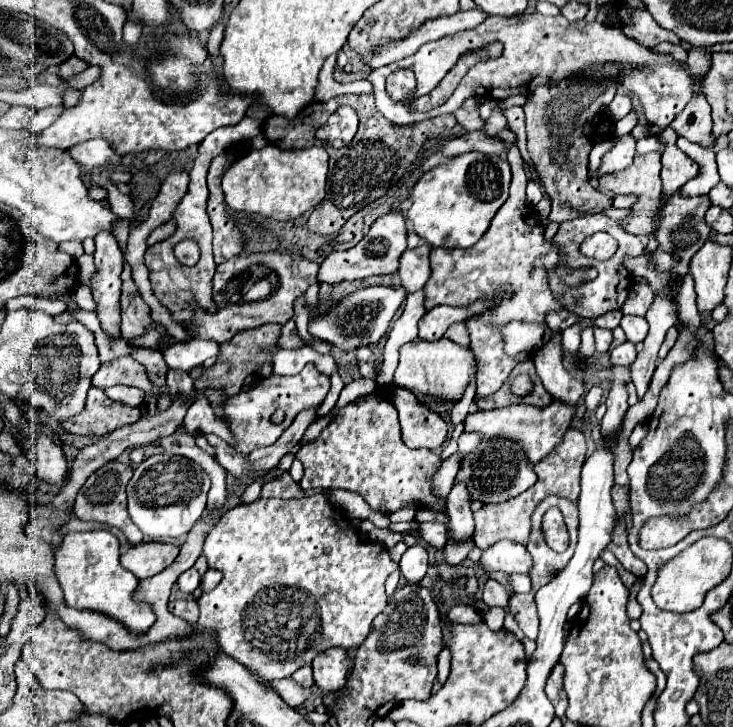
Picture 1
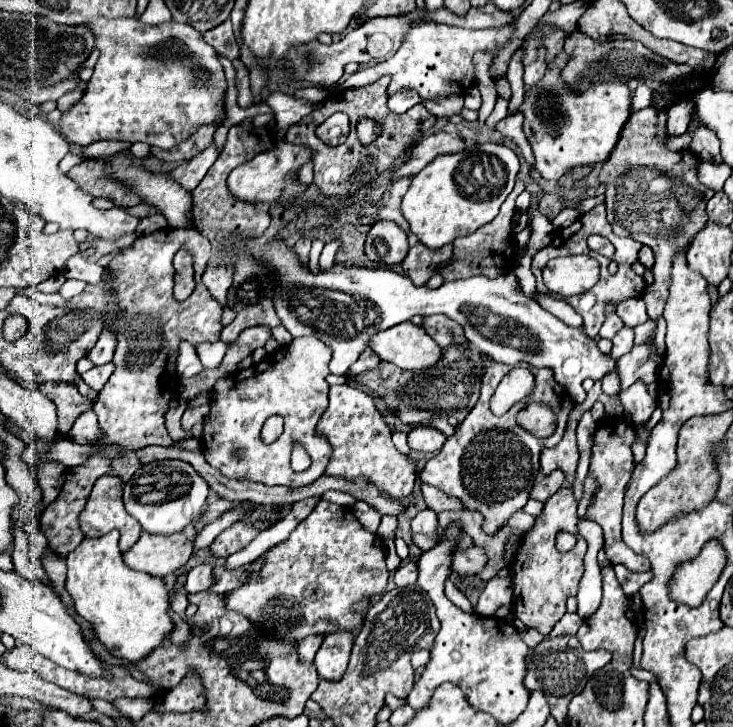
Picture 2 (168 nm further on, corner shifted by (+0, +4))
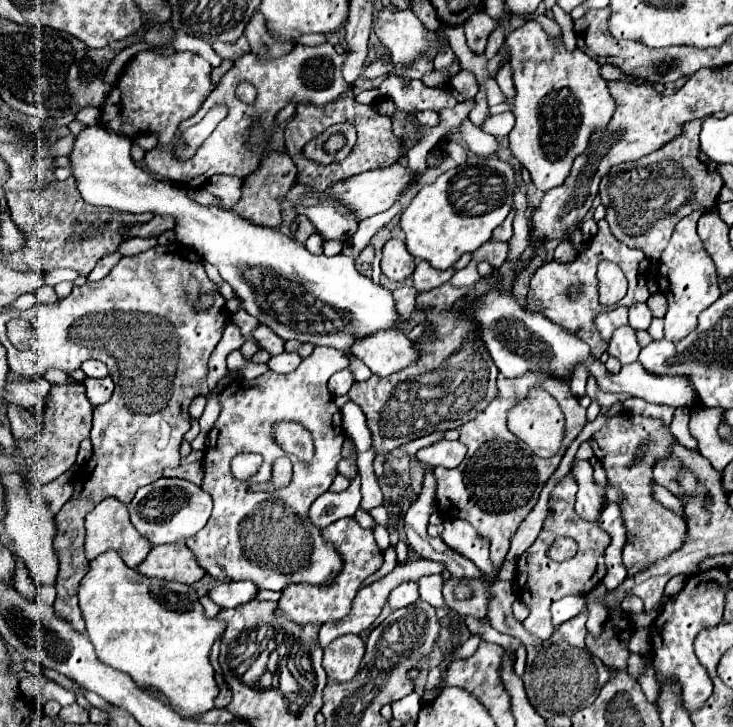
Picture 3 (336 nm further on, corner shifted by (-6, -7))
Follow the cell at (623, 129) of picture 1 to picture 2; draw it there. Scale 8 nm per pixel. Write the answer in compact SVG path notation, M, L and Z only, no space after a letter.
M640 83L638 89L634 91L632 109L638 111L638 109L642 109L642 107L648 107L648 105L650 105L650 97L652 97L652 89L650 89L646 83Z

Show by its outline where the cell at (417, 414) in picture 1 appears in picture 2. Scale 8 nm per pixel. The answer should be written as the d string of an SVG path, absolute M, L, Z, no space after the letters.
M416 427L408 433L408 445L416 451L424 451L424 453L438 453L438 449L442 449L446 441L446 435L440 433L438 429L430 429L430 427Z

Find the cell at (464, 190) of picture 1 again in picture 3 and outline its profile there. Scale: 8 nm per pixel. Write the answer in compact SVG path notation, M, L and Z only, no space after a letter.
M470 156L464 164L446 170L436 182L426 184L402 212L400 226L406 234L406 248L416 260L428 260L434 268L446 270L464 252L474 252L490 240L492 230L512 210L518 178L514 168L494 156Z

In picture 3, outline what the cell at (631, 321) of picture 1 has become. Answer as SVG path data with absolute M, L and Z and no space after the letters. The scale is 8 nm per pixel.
M646 304L630 306L630 326L634 330L648 330L650 322L652 322L652 312Z

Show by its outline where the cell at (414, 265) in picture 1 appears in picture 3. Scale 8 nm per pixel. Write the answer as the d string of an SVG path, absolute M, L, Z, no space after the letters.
M462 254L462 256L460 256L460 260L458 260L454 266L446 268L446 270L436 270L436 268L432 268L428 262L424 262L424 260L422 260L422 262L416 266L414 274L412 274L414 288L416 288L418 292L434 290L434 288L442 286L444 282L448 282L456 270L460 270L460 268L468 266L468 262L470 262L470 260L472 260L472 256L470 256L470 254Z

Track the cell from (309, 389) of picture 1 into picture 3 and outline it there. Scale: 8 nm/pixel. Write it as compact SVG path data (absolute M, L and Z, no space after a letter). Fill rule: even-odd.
M316 346L314 352L308 358L304 358L300 362L300 366L290 374L276 374L276 372L268 370L266 374L262 374L254 380L232 380L222 390L222 394L220 394L222 410L220 410L220 416L218 416L214 428L208 432L208 446L206 446L204 460L202 460L202 466L204 466L202 488L208 494L212 494L214 510L212 510L212 516L206 522L206 526L198 534L194 534L186 540L186 546L194 552L194 556L198 558L198 564L212 578L222 580L226 576L230 580L250 580L258 588L264 588L264 590L282 590L284 584L290 584L290 582L328 584L332 580L332 576L336 576L336 572L340 572L340 554L336 552L336 548L332 548L332 544L322 540L320 528L312 526L312 522L308 520L308 508L320 494L324 494L330 488L332 480L338 474L336 464L342 458L342 444L344 444L346 432L342 428L340 408L334 404L334 396L328 392L326 382L334 372L348 368L348 364L350 364L350 360L344 356L344 352L326 348L326 346ZM284 420L298 422L306 430L310 430L310 434L314 438L316 456L310 464L304 464L304 462L292 458L294 474L292 474L292 482L286 488L280 488L274 492L250 492L250 488L248 488L250 484L266 482L270 478L272 462L278 456L288 456L288 452L282 450L272 436L276 424L280 424ZM240 452L258 452L264 456L262 468L258 470L256 476L252 476L252 480L246 486L240 486L240 480L236 480L230 474L230 460Z

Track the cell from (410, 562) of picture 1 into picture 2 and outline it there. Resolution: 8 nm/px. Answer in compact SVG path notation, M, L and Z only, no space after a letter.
M406 563L394 573L394 583L396 583L396 587L408 587L408 585L416 583L416 577L418 577L416 563Z

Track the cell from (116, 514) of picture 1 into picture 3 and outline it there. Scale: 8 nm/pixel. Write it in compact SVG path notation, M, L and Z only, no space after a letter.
M104 498L100 504L96 504L96 508L86 516L86 558L94 560L96 556L100 556L106 550L116 550L122 560L126 562L126 566L136 568L150 552L150 542L138 534L138 530L132 526L130 518L128 518L128 508L126 504L122 504L116 498Z

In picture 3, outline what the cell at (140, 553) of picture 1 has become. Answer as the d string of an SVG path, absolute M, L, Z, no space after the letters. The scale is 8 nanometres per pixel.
M184 542L154 546L146 560L136 566L136 572L148 578L162 578L188 586L206 574Z

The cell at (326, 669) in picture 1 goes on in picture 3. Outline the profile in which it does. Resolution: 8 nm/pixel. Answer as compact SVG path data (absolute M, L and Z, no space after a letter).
M344 634L324 648L324 670L328 680L348 682L360 668L364 656L364 642L356 634Z

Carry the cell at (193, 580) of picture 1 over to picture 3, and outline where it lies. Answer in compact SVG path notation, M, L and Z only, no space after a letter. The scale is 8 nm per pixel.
M216 582L210 586L208 596L220 608L236 608L256 596L258 588L252 582Z

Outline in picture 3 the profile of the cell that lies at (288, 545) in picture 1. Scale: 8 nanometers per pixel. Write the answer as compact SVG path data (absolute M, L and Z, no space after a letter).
M342 518L330 524L328 528L322 530L322 538L332 542L334 548L342 556L342 570L332 578L330 584L288 584L282 590L282 596L278 600L278 608L274 612L276 618L286 618L292 620L300 626L304 624L326 624L326 622L336 622L342 620L344 616L350 614L352 600L362 588L362 582L372 576L376 570L382 566L382 550L378 548L372 530L362 528L354 518Z

